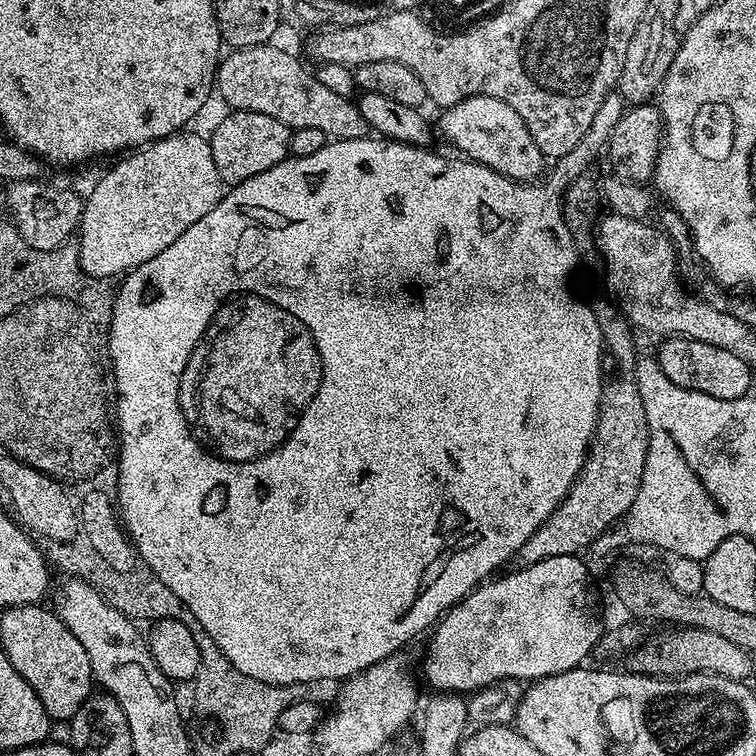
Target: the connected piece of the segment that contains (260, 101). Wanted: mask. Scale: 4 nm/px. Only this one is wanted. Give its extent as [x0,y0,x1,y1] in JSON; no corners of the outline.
[215,42,370,140]

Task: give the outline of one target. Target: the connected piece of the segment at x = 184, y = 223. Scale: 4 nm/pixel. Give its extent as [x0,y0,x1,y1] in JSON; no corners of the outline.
[78,130,226,278]

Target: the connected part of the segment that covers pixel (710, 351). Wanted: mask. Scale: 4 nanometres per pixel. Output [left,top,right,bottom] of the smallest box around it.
[654,338,754,400]

